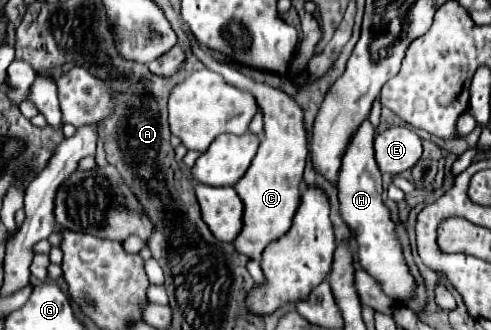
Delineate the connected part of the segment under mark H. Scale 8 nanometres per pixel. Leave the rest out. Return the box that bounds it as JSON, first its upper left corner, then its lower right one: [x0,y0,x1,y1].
[338,119,414,303]

